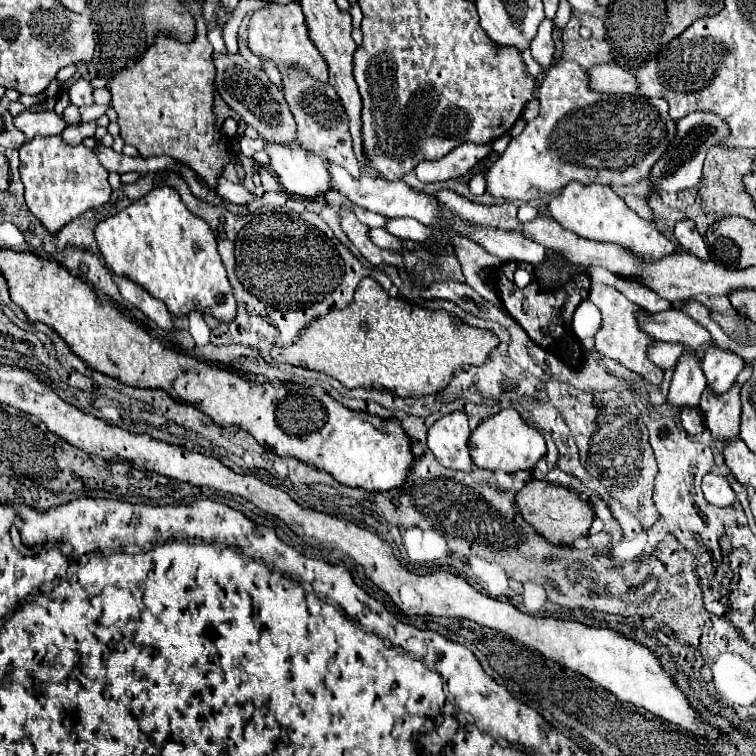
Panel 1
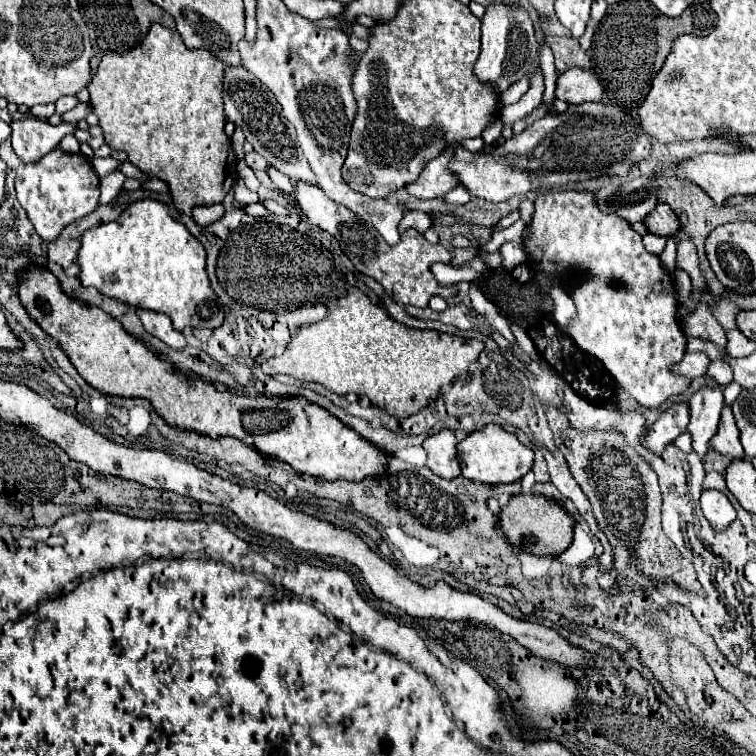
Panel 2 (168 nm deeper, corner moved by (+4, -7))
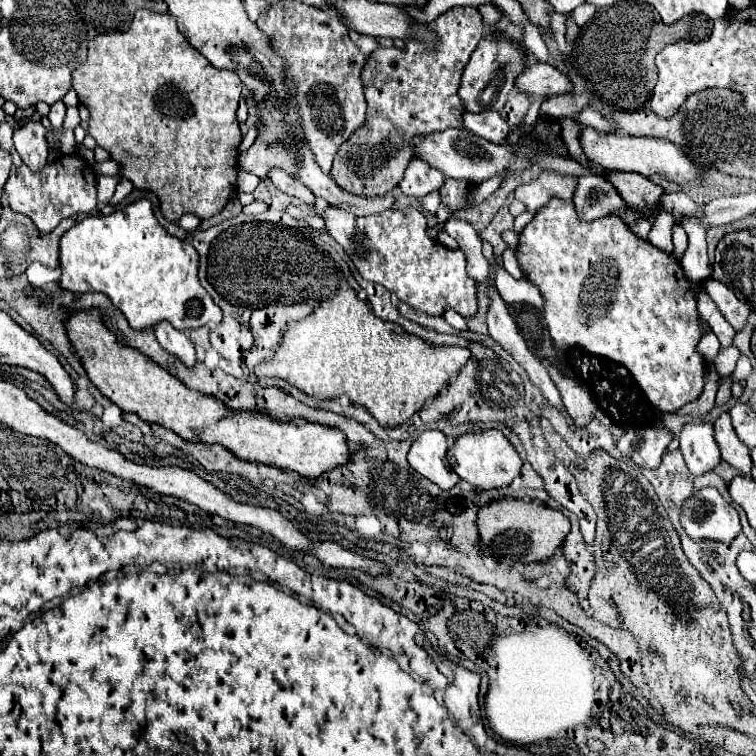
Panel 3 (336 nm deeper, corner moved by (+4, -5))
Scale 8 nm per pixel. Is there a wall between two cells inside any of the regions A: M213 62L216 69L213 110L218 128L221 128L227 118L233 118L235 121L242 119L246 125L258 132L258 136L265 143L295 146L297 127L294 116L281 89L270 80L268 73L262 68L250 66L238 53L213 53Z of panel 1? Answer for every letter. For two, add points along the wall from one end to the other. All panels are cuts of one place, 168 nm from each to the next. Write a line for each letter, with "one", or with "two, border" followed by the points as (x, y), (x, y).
A: two, border (215, 91), (226, 104), (241, 118)

